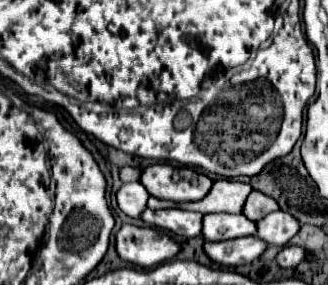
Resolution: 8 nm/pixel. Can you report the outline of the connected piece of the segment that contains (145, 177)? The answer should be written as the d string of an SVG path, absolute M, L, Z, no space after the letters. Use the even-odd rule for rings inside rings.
M149 165L141 171L139 183L147 189L149 195L157 199L167 199L175 203L199 201L207 195L213 181L189 167L173 165Z

